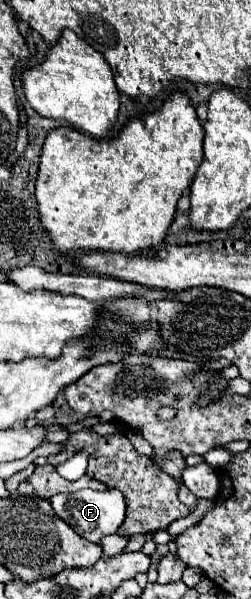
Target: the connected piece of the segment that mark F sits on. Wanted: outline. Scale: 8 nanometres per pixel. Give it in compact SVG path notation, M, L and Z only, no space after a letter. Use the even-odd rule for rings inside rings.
M77 490L71 494L55 494L51 498L51 504L53 510L61 516L61 520L65 520L79 536L89 542L99 542L103 536L115 534L125 520L125 498L119 490Z

